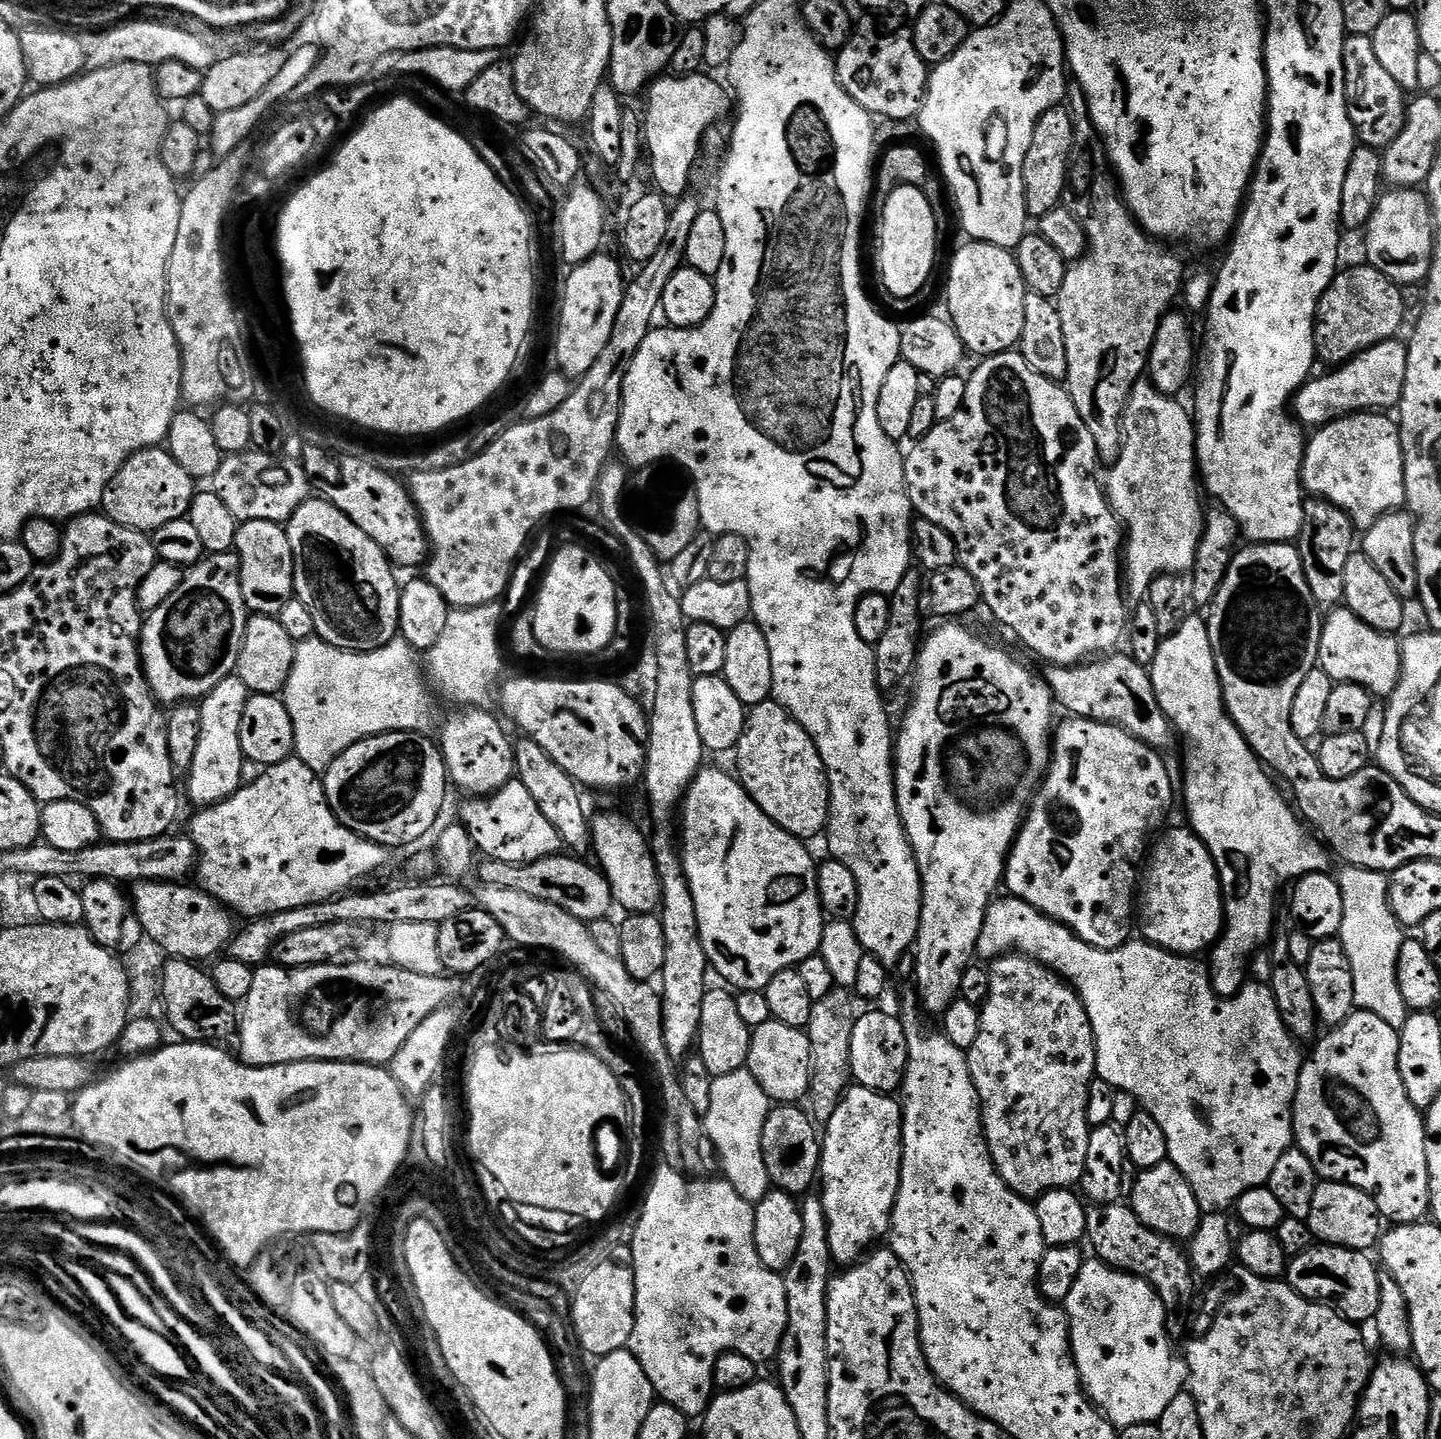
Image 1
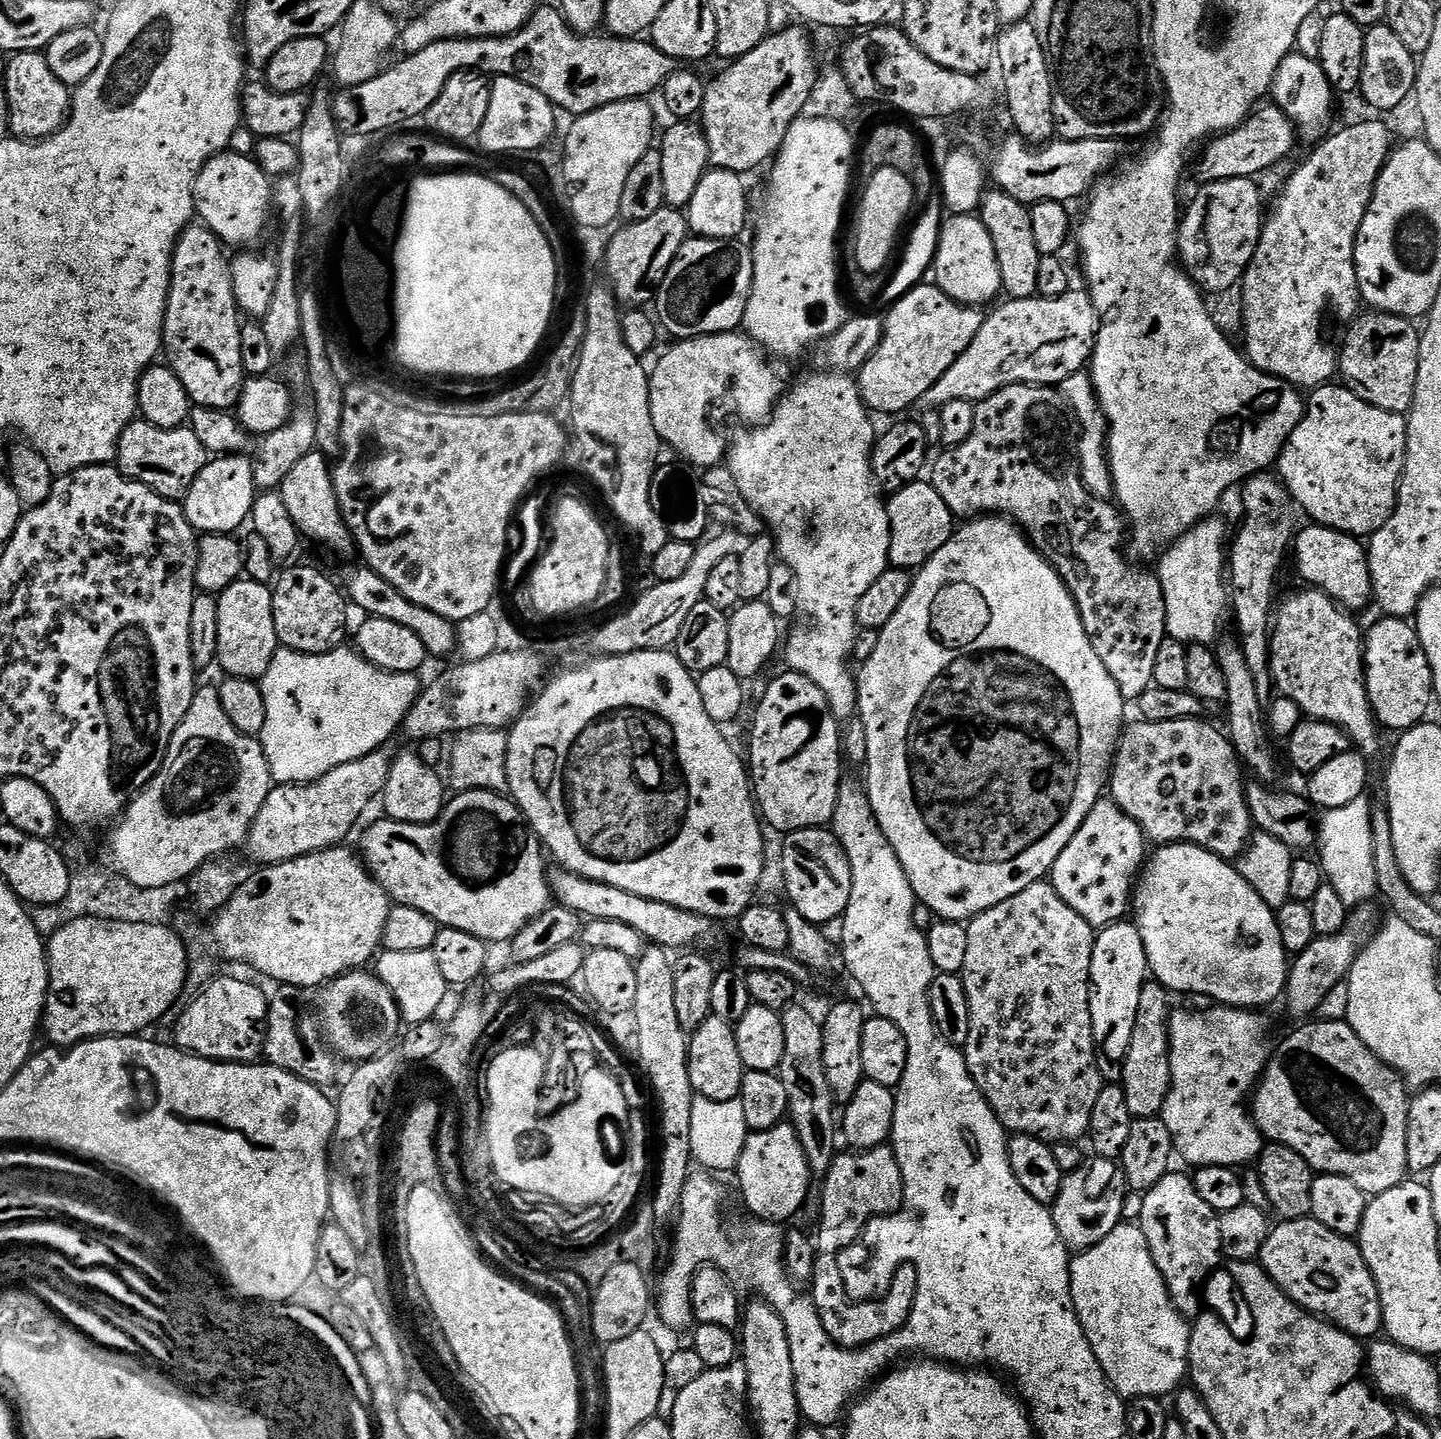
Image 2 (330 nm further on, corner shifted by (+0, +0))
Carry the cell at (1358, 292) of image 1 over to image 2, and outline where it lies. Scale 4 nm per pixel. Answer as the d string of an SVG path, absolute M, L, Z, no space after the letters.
M1378 311L1365 314L1368 315L1361 315L1345 333L1339 377L1363 401L1387 412L1407 413L1416 389L1421 333L1418 328L1412 328L1413 323L1407 317Z

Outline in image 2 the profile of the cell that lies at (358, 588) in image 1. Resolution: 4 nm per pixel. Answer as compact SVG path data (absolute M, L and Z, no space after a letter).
M313 450L306 454L306 458L302 458L302 462L296 463L294 470L290 470L286 482L282 482L278 491L282 502L286 502L286 510L290 510L290 518L296 523L301 537L313 536L314 539L321 540L340 552L353 551L352 531L348 529L348 523L338 506L330 460L323 452Z

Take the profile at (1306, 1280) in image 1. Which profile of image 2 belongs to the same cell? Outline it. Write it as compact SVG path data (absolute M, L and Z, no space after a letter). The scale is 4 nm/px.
M1311 1218L1303 1220L1285 1220L1277 1223L1269 1231L1266 1242L1262 1246L1258 1257L1258 1263L1268 1277L1283 1290L1284 1293L1301 1308L1311 1312L1313 1316L1319 1316L1340 1328L1349 1332L1351 1336L1365 1338L1375 1337L1384 1327L1382 1318L1382 1306L1378 1286L1372 1277L1372 1271L1366 1266L1364 1255L1360 1253L1359 1243L1355 1239L1334 1234L1334 1230L1326 1230L1318 1221Z

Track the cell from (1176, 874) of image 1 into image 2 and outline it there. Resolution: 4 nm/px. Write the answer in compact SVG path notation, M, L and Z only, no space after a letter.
M1166 844L1155 849L1156 853L1147 857L1146 863L1134 885L1134 923L1136 929L1142 934L1142 946L1146 946L1149 973L1165 988L1176 992L1193 992L1196 996L1209 996L1209 1001L1220 1006L1230 1008L1246 1008L1249 1010L1267 1009L1267 1004L1272 1004L1280 995L1285 995L1290 984L1290 954L1282 946L1282 934L1278 934L1276 913L1262 898L1258 898L1256 891L1242 878L1239 867L1233 866L1229 861L1215 856L1205 848L1196 844Z

